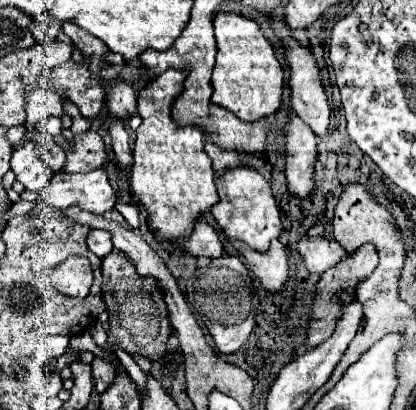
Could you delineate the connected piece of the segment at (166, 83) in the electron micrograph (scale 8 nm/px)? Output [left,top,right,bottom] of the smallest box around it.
[132,69,220,239]

